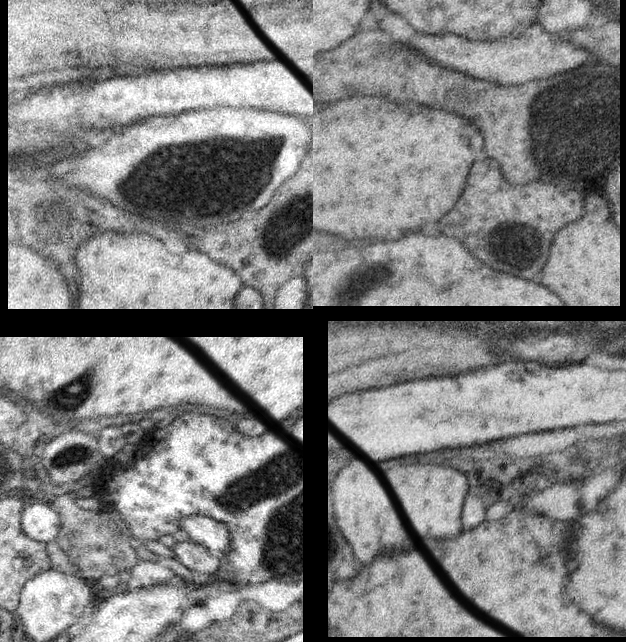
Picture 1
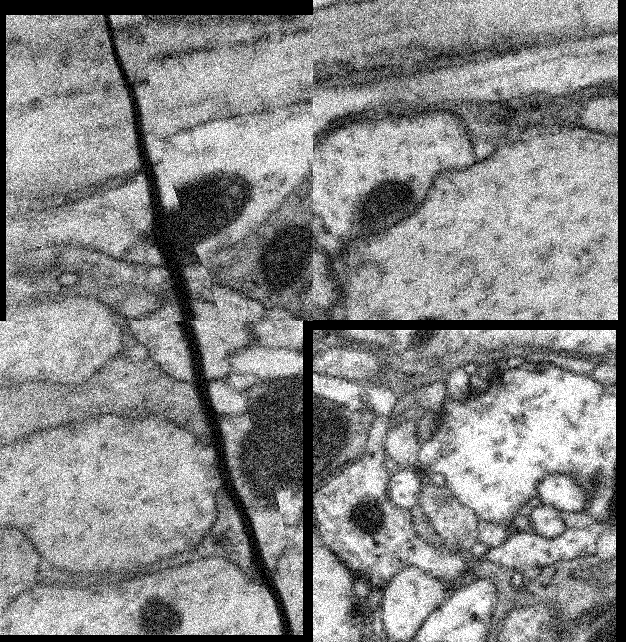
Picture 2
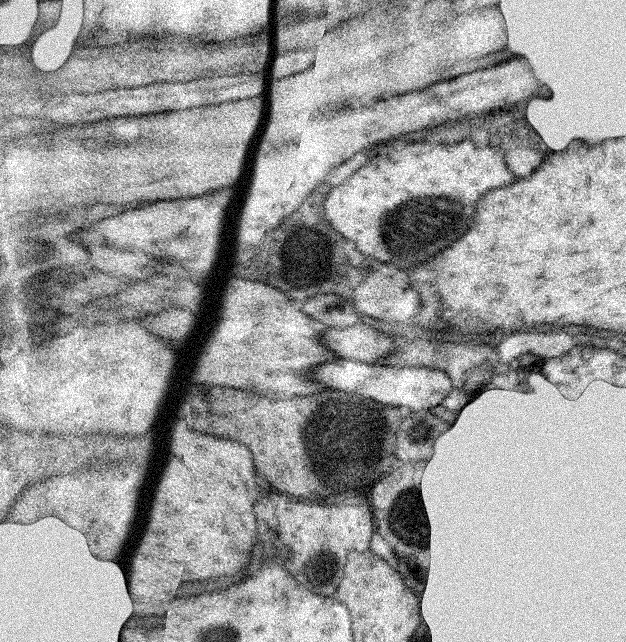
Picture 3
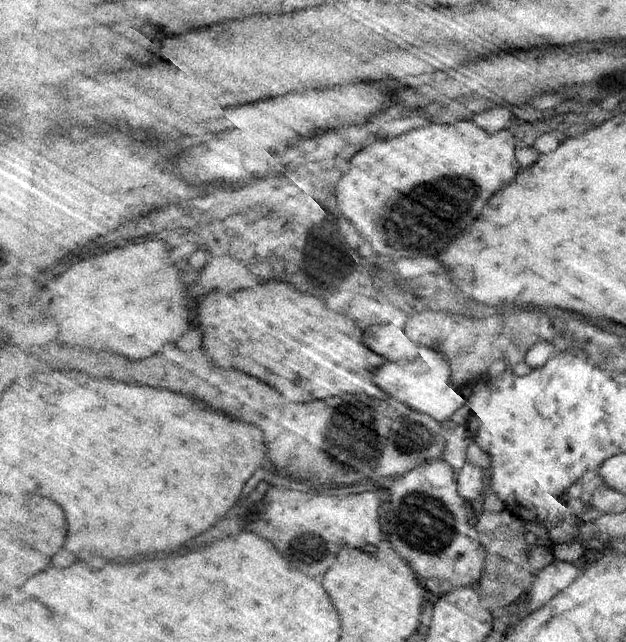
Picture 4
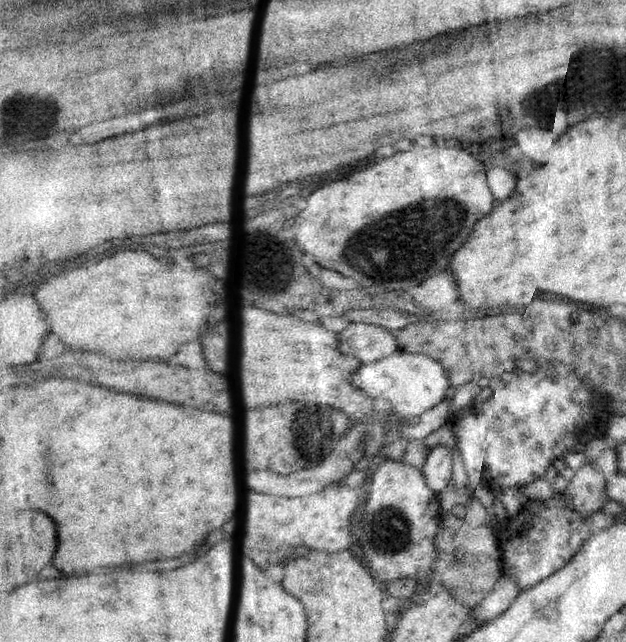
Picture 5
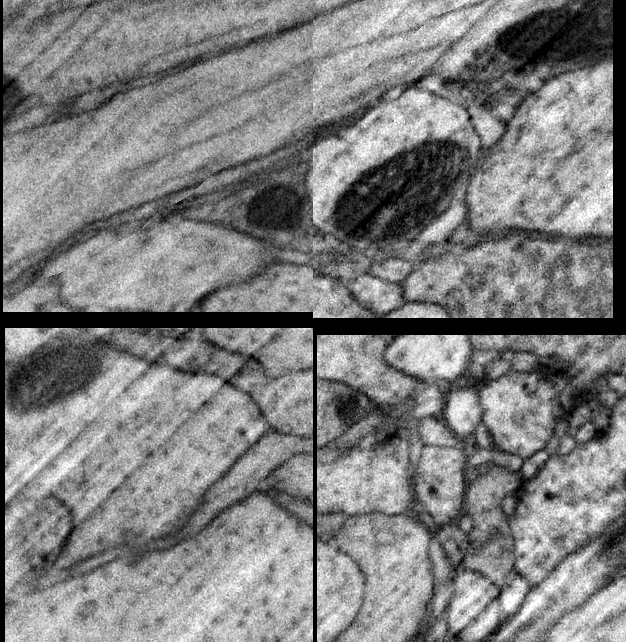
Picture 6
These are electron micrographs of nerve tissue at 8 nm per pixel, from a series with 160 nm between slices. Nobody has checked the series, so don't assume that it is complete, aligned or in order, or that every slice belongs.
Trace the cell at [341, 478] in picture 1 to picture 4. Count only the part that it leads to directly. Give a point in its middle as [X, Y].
[410, 196]

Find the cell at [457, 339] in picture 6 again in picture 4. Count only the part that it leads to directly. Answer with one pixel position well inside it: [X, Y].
[423, 385]

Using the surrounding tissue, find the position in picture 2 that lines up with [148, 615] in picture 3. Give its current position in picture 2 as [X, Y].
[129, 563]

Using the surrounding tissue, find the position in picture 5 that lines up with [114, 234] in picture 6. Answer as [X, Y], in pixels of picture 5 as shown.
[150, 256]

